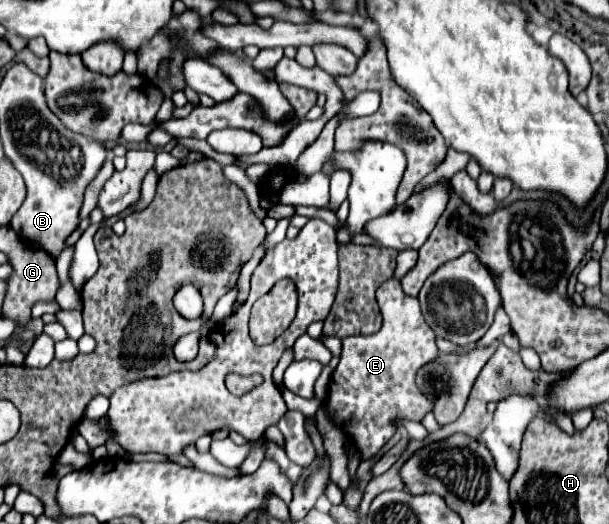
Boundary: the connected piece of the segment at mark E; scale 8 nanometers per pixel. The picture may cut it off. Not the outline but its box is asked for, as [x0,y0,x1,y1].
[326,278,438,460]

